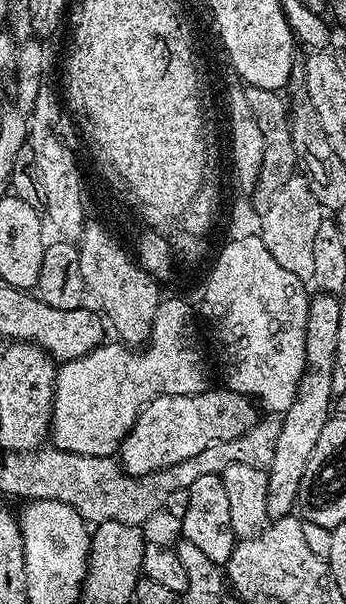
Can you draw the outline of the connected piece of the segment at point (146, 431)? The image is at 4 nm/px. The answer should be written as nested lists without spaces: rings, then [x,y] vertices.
[[[207,389],[195,395],[161,395],[146,404],[136,417],[120,448],[123,471],[128,475],[151,475],[153,471],[163,471],[164,468],[176,465],[188,457],[196,457],[196,453],[208,449],[208,445],[220,441],[232,441],[232,437],[240,437],[240,433],[252,429],[260,419],[255,400],[229,389],[221,390]]]

